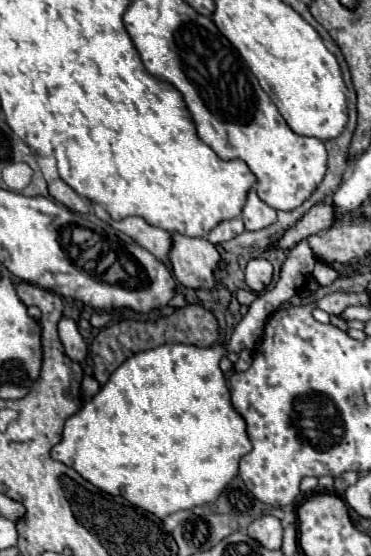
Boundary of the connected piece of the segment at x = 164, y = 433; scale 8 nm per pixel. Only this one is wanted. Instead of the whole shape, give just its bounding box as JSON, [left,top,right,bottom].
[51,241,317,517]

